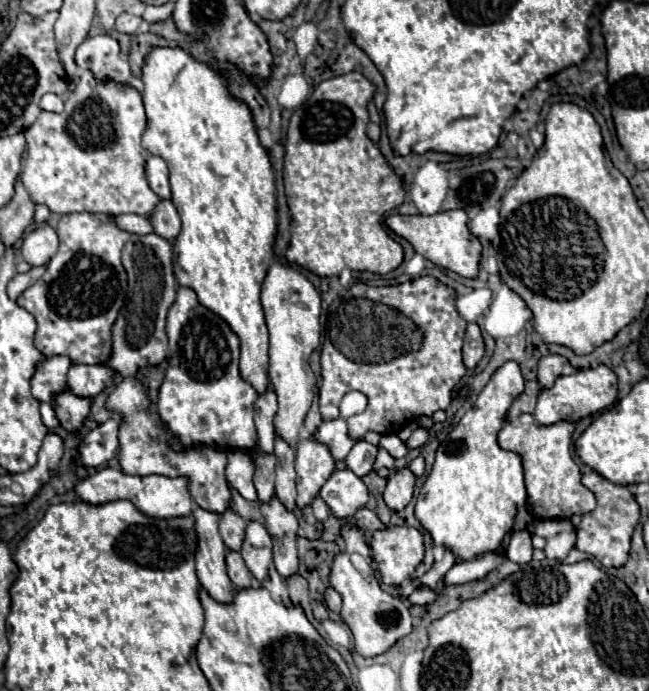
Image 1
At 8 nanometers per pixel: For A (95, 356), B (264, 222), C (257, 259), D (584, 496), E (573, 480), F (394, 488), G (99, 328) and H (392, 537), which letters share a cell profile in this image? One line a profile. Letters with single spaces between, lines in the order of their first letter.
A G
B C
D E
F
H

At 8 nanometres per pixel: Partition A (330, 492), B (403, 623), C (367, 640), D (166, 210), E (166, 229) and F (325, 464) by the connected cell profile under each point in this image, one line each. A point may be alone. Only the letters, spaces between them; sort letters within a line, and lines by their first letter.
A
B C
D E
F

